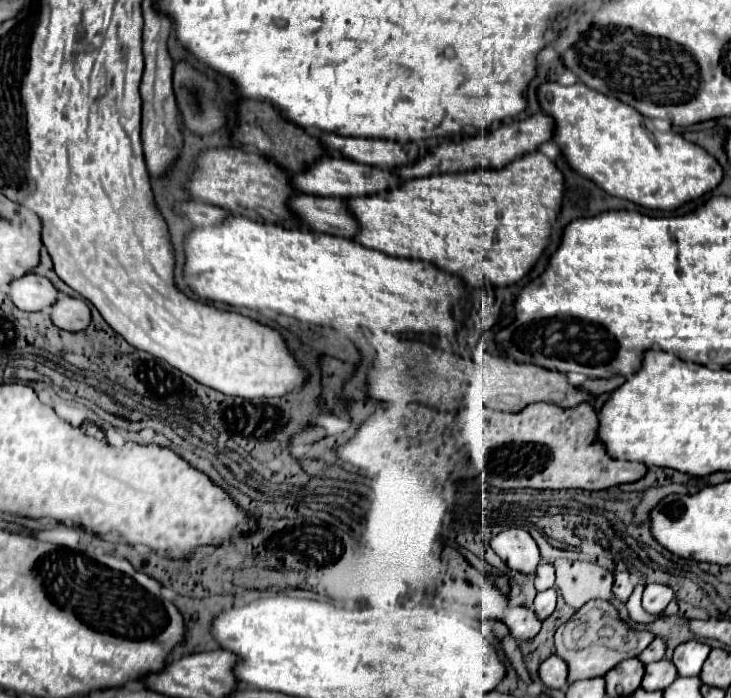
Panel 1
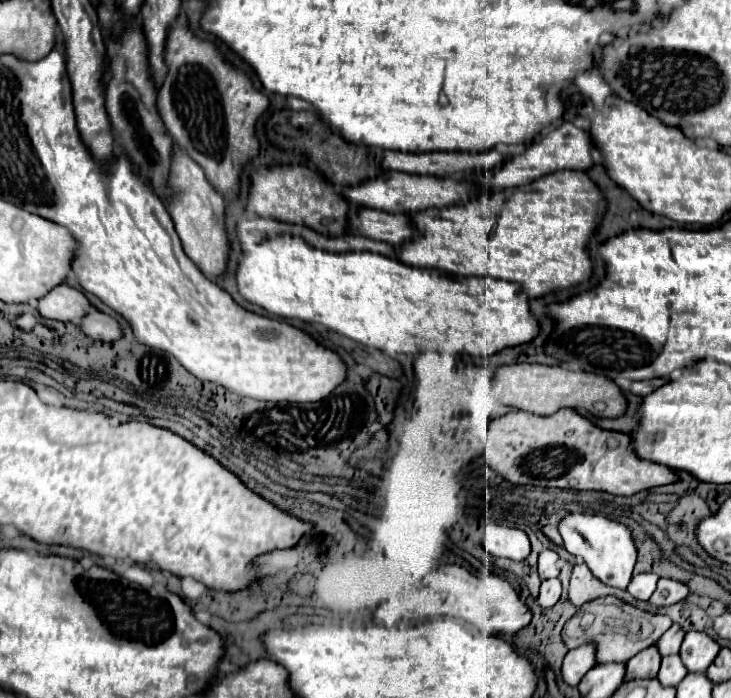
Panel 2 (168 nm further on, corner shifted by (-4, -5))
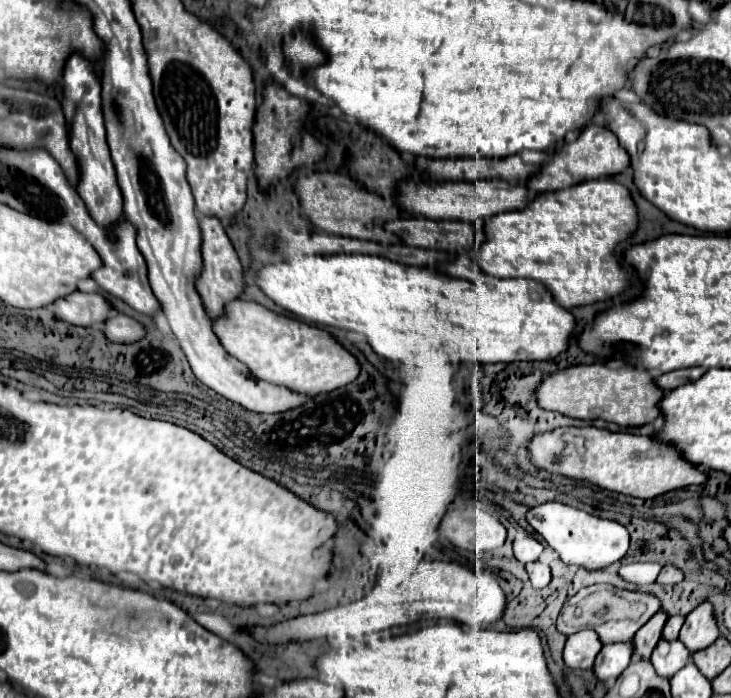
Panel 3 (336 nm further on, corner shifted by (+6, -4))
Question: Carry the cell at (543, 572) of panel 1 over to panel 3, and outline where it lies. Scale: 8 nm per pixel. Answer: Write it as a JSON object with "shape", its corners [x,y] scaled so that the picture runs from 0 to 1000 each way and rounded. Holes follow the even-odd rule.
{"shape":[[[728,768],[706,771],[706,774],[703,774],[703,797],[706,797],[714,808],[736,805],[741,788],[744,788],[741,779],[739,779],[733,771],[728,771]]]}

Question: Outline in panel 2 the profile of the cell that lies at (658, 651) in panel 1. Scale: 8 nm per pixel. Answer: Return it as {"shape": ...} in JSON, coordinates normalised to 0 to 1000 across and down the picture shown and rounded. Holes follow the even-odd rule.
{"shape":[[[919,895],[900,918],[900,930],[903,930],[903,938],[922,938],[930,933],[930,924],[933,924],[933,915],[936,915],[936,901],[930,895]]]}

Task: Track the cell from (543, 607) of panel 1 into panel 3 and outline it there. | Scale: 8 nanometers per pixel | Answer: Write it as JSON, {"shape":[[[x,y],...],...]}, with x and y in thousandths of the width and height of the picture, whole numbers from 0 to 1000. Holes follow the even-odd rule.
{"shape":[[[728,805],[728,808],[722,808],[722,811],[720,811],[720,819],[722,819],[722,825],[725,825],[728,840],[736,842],[736,845],[747,842],[747,840],[752,837],[752,831],[755,831],[752,814],[750,814],[747,808],[741,808],[741,805]]]}

